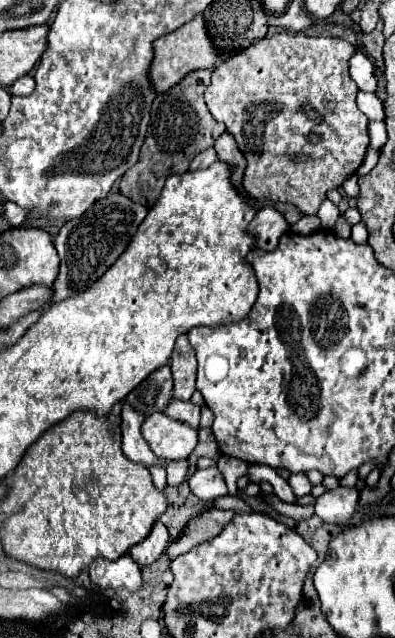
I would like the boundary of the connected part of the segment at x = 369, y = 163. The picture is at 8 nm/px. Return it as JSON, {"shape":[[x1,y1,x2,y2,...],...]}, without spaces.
{"shape":[[368,147,368,153,366,153,366,157,364,157,364,163,362,163,362,167,356,171,360,177,362,175,366,175,366,173,370,173,374,167,376,167,376,163,378,163,378,151,374,151,372,147]]}

